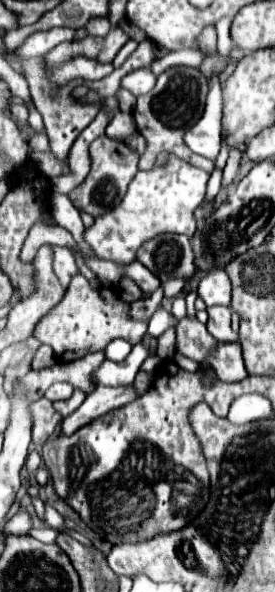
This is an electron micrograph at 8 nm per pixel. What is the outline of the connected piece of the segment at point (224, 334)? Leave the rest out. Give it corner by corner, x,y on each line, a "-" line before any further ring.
216,305
216,307
208,307
208,331
220,341
220,343
226,343
226,341
236,341
238,339
238,333
232,331
230,327
230,307
222,307
222,305

